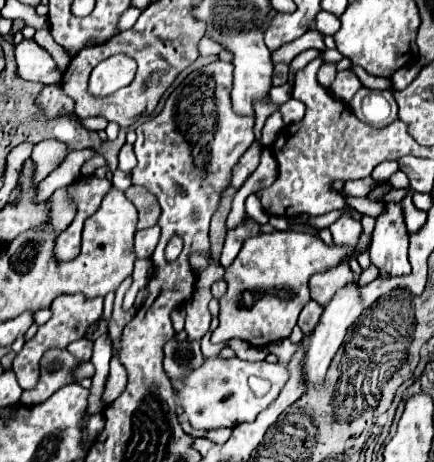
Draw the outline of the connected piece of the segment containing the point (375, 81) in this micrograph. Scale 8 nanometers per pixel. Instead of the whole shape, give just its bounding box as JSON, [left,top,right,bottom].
[352,66,392,90]

